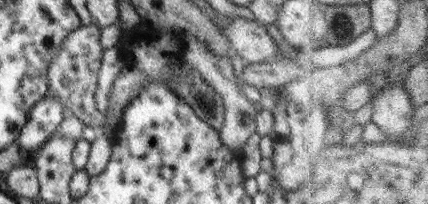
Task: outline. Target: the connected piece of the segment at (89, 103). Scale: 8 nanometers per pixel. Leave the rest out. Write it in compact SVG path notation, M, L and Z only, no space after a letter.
M92 23L69 33L63 41L59 52L47 69L47 78L49 79L47 94L33 105L29 118L18 137L17 143L26 154L40 148L43 143L56 135L56 131L64 119L63 107L64 110L67 108L77 118L80 118L86 126L93 127L98 131L104 129L105 114L98 111L94 100L94 93L98 87L98 71L100 71L104 51L100 44L100 33L101 29Z

